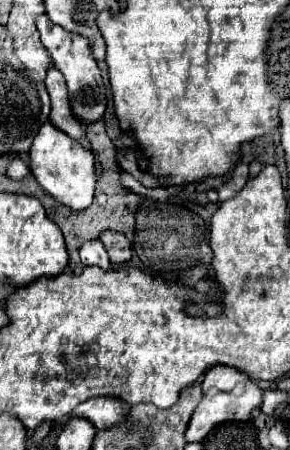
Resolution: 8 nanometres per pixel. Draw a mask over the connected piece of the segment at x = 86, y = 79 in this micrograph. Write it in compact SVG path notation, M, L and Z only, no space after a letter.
M46 16L38 18L38 32L42 38L42 44L50 52L50 58L54 60L54 66L64 74L66 84L68 84L68 94L72 100L72 110L78 118L82 118L86 124L92 124L102 118L106 110L106 88L100 76L100 68L96 60L90 54L88 40L84 36L78 36L74 32L64 30L58 24L52 24Z

